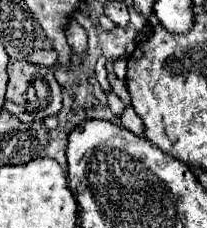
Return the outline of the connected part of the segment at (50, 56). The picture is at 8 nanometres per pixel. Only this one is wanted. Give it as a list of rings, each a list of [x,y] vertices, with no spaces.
[[[37,49],[28,53],[28,60],[34,64],[43,65],[43,67],[50,67],[57,63],[58,55],[53,49],[43,50]]]

